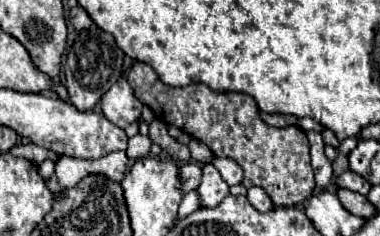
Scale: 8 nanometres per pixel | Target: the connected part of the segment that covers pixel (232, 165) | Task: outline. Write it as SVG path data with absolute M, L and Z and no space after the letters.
M215 158L215 160L213 160L213 166L221 172L223 180L225 180L229 186L243 182L243 168L241 168L235 160L231 160L231 158Z

